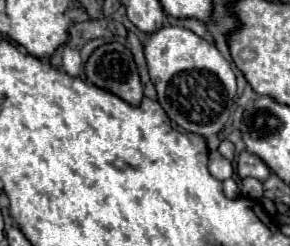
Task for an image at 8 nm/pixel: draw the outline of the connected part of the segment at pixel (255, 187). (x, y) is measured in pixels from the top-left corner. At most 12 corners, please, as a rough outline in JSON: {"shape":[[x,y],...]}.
{"shape":[[252,177],[242,181],[242,195],[262,199],[262,183]]}

